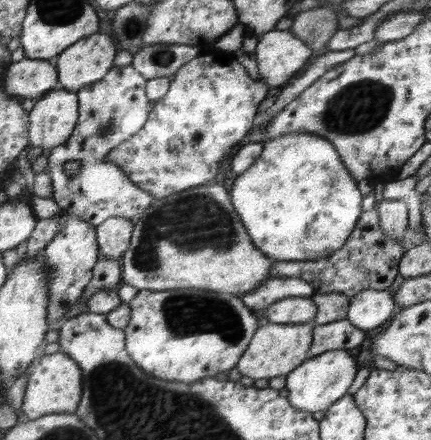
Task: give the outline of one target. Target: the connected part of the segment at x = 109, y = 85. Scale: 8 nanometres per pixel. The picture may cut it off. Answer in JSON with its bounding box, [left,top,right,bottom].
[48,65,155,228]

